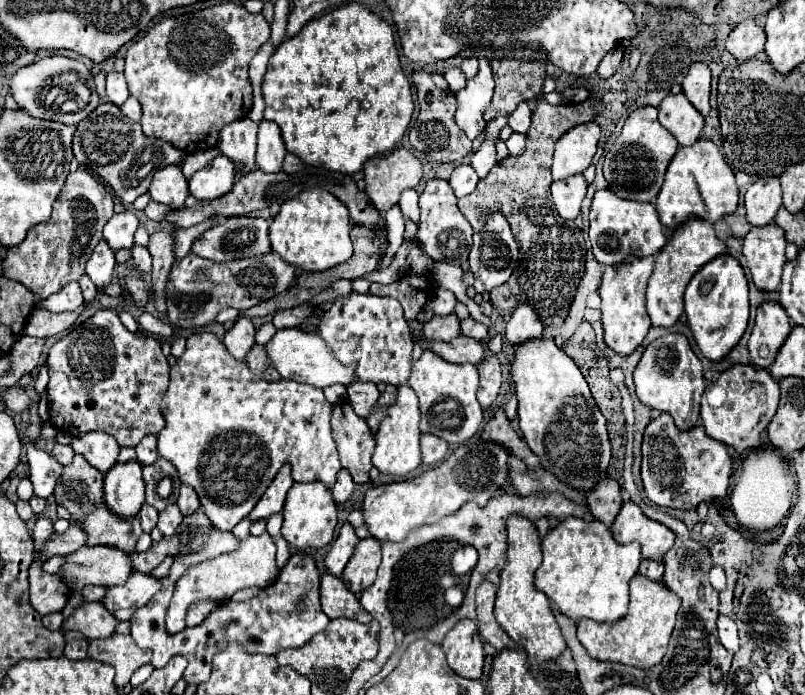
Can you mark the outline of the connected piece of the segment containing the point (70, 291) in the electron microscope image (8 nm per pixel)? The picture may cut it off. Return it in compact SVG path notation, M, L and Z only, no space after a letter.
M77 283L65 285L59 293L51 295L51 311L61 313L61 311L75 311L83 303L83 295Z

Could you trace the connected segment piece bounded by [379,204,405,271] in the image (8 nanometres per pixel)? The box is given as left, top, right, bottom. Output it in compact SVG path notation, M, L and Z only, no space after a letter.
M398 204L391 207L391 209L385 213L384 217L388 227L389 247L386 249L386 254L379 266L380 271L386 269L392 262L403 242L405 231L405 222Z

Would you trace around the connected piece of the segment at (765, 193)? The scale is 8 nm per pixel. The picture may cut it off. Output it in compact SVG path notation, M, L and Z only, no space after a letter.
M763 177L755 181L745 193L747 221L753 227L763 227L773 223L781 207L781 185L777 177Z

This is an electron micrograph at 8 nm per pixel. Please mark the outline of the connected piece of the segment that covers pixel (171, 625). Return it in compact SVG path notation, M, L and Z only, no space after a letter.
M263 533L259 537L241 539L235 551L217 555L217 557L203 561L203 563L197 563L197 565L191 565L179 577L179 581L175 585L175 593L171 597L167 617L165 617L167 633L179 633L185 629L185 615L187 615L187 609L193 601L199 601L199 599L215 599L215 601L231 599L235 591L245 589L245 587L265 589L277 579L277 575L279 575L279 569L275 565L275 543L273 543L269 533Z

